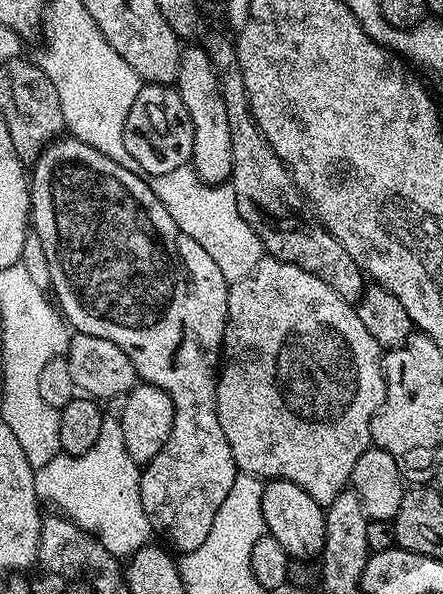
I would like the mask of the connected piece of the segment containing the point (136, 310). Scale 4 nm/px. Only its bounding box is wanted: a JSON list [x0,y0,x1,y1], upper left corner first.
[30,138,238,554]

